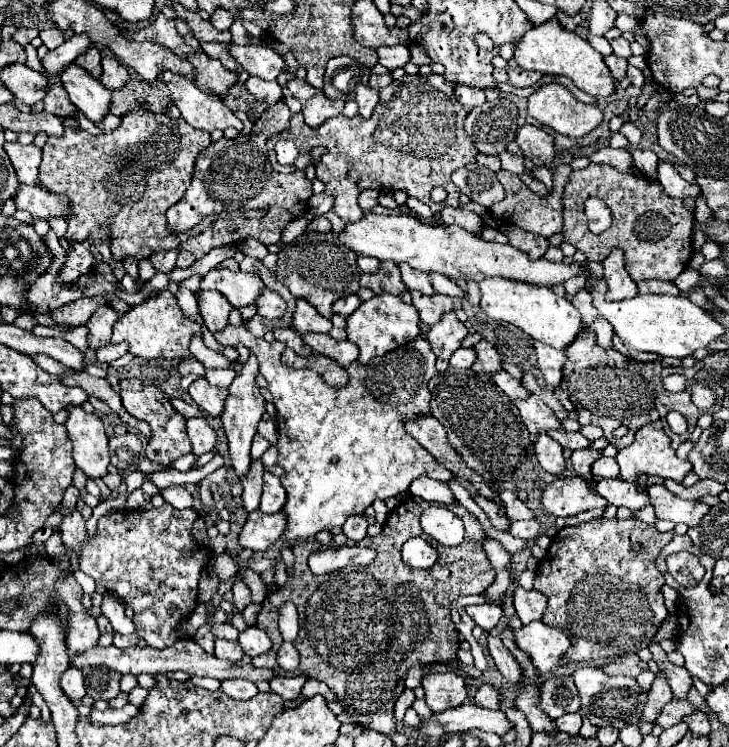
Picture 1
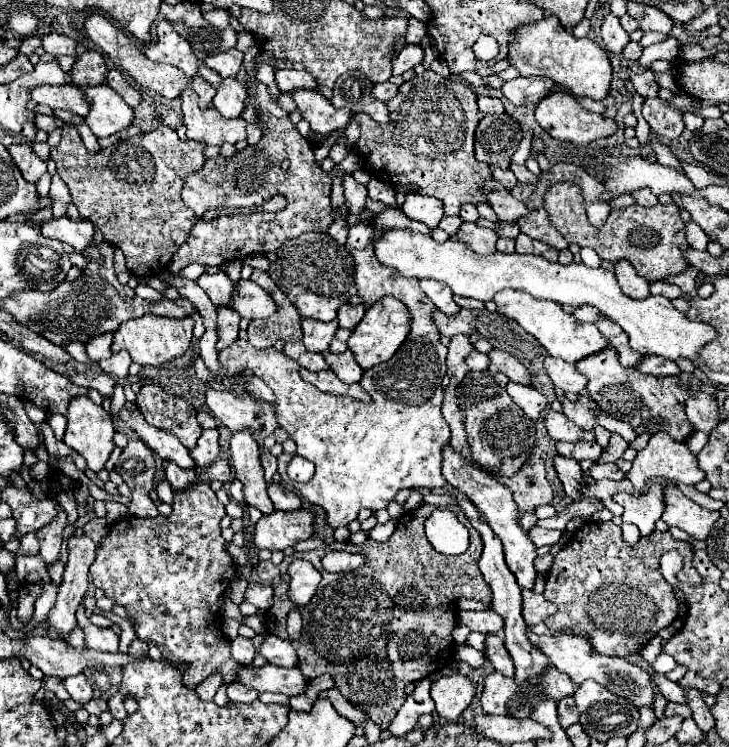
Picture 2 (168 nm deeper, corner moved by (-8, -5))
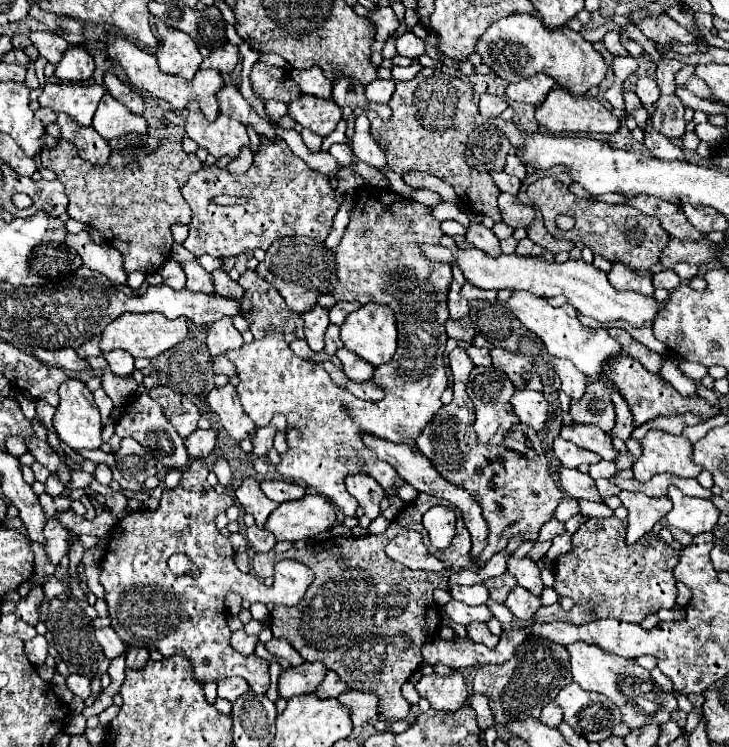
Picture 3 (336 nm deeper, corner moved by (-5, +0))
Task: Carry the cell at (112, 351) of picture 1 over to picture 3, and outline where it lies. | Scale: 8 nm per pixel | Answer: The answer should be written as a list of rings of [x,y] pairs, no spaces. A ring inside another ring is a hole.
[[[113,350],[113,352],[107,352],[103,354],[109,362],[109,370],[115,372],[117,376],[131,376],[135,366],[133,366],[133,356],[129,356],[129,352],[125,350]]]

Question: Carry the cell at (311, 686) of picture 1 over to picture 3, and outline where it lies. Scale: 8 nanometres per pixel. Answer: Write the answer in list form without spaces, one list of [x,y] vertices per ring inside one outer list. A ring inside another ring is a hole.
[[[345,692],[337,698],[343,706],[347,706],[351,710],[351,720],[353,720],[353,726],[361,726],[373,718],[379,716],[379,698],[373,696],[373,694],[367,694],[367,692]]]

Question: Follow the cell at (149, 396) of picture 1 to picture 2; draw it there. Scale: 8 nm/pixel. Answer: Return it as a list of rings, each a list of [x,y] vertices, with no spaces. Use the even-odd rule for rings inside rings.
[[[142,385],[136,393],[136,405],[150,425],[176,435],[188,451],[194,449],[202,427],[190,403],[176,395],[168,395],[162,387]]]

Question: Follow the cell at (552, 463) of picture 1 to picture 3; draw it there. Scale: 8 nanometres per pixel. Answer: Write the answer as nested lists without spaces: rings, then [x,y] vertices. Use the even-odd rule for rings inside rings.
[[[561,468],[561,486],[565,488],[565,492],[571,498],[585,498],[585,500],[593,500],[593,502],[603,502],[603,498],[599,496],[597,488],[595,488],[595,480],[589,474],[583,474],[579,470],[571,470],[571,468]]]

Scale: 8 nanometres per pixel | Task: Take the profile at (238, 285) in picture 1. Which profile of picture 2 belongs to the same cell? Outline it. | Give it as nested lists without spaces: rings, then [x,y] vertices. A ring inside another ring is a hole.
[[[220,271],[216,275],[204,273],[202,277],[198,277],[198,285],[206,291],[206,295],[210,297],[210,301],[216,307],[230,305],[230,299],[234,297],[234,291],[236,291],[236,283],[224,271]]]

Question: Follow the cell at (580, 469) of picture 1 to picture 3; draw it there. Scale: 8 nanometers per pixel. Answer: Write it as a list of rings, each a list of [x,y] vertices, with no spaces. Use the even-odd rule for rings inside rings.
[[[613,388],[611,392],[611,398],[613,398],[613,404],[615,404],[615,412],[617,412],[617,424],[615,428],[611,430],[611,436],[617,436],[621,440],[627,440],[633,432],[633,414],[629,410],[629,404],[625,402],[623,394],[619,394],[617,388]]]

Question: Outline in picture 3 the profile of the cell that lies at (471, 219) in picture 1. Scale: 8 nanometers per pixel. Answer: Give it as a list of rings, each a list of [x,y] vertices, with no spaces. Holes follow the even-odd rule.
[[[471,224],[467,228],[467,234],[465,234],[467,242],[473,244],[475,248],[483,250],[485,254],[497,258],[501,256],[501,248],[499,248],[499,238],[493,234],[493,230],[485,228],[483,224]]]

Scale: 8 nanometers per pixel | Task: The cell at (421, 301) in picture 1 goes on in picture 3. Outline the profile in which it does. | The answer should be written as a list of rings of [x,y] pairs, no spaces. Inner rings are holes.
[[[465,316],[465,318],[461,318],[461,320],[449,320],[447,324],[445,324],[445,328],[447,328],[447,336],[449,338],[453,338],[453,340],[463,340],[463,342],[473,342],[473,338],[475,338],[475,328],[473,328],[473,324],[471,324],[471,320],[469,320],[469,316]]]

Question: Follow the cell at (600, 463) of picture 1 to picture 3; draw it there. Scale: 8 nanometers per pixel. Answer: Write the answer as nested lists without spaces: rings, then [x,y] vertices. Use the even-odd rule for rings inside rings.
[[[601,460],[599,464],[593,464],[593,466],[589,468],[589,476],[591,476],[593,480],[597,480],[597,478],[611,478],[611,476],[615,476],[615,474],[617,474],[615,462],[605,462],[605,460]]]

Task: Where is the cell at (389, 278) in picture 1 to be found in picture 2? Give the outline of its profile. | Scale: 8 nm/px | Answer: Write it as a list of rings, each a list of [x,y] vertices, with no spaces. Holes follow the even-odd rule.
[[[368,245],[368,247],[362,249],[362,251],[356,251],[356,249],[348,249],[348,251],[352,251],[354,263],[356,263],[356,277],[354,277],[354,279],[356,279],[358,295],[364,299],[364,305],[366,305],[366,307],[370,307],[372,301],[376,301],[376,297],[392,295],[392,297],[400,299],[400,301],[412,311],[412,331],[410,331],[408,339],[404,341],[404,345],[396,351],[396,355],[394,355],[392,359],[388,359],[386,363],[380,363],[380,365],[376,365],[376,367],[364,371],[364,375],[362,375],[362,387],[364,387],[364,389],[368,391],[368,395],[372,397],[371,403],[364,403],[352,399],[351,397],[336,397],[336,395],[324,395],[324,393],[320,393],[320,389],[312,387],[312,383],[306,383],[304,379],[300,379],[300,375],[298,375],[298,367],[300,367],[300,365],[298,365],[294,359],[288,359],[288,355],[284,355],[282,351],[276,351],[274,347],[268,347],[268,349],[256,349],[256,347],[252,347],[250,341],[236,339],[236,343],[232,343],[232,347],[226,347],[224,351],[220,351],[220,363],[222,363],[222,367],[224,367],[226,373],[238,373],[240,369],[248,367],[248,369],[254,371],[254,375],[258,375],[258,377],[260,377],[264,383],[268,383],[270,389],[274,391],[274,395],[276,395],[274,409],[276,409],[276,413],[278,413],[278,423],[280,423],[280,427],[284,427],[286,433],[290,435],[290,439],[294,439],[294,443],[296,443],[296,455],[300,455],[300,457],[304,457],[304,459],[308,459],[308,461],[312,461],[312,463],[316,465],[316,473],[314,473],[314,477],[312,477],[310,481],[306,481],[306,483],[298,483],[298,481],[292,481],[292,479],[286,475],[286,465],[288,465],[288,461],[290,461],[290,455],[280,455],[280,457],[278,457],[278,473],[280,473],[280,477],[282,477],[282,483],[284,483],[284,487],[294,489],[294,491],[296,491],[296,493],[308,503],[308,505],[324,509],[324,513],[326,513],[326,523],[328,523],[332,529],[336,529],[336,527],[348,527],[348,525],[358,517],[358,511],[360,511],[360,509],[370,509],[370,511],[386,509],[386,505],[396,497],[396,493],[398,493],[400,489],[414,489],[414,487],[442,489],[442,487],[448,483],[448,481],[444,479],[444,475],[442,475],[442,469],[440,469],[440,467],[442,467],[442,465],[440,465],[440,463],[442,463],[442,447],[440,447],[440,445],[444,445],[444,443],[450,441],[450,429],[448,429],[446,419],[442,417],[442,403],[444,403],[442,379],[444,379],[444,375],[446,375],[446,363],[444,363],[444,361],[446,361],[446,347],[440,343],[440,333],[438,333],[438,329],[436,329],[436,325],[434,325],[434,321],[432,321],[432,311],[434,311],[436,307],[434,307],[434,303],[432,303],[432,301],[420,291],[416,279],[402,277],[398,271],[392,271],[390,267],[384,267],[382,263],[378,263],[372,245]]]

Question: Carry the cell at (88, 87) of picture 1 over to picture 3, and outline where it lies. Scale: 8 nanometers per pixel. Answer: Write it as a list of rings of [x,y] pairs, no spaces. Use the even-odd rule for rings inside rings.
[[[105,94],[99,102],[99,108],[93,118],[93,128],[105,138],[121,138],[131,132],[147,134],[147,122],[143,116],[131,114],[121,102],[117,102],[111,94]]]

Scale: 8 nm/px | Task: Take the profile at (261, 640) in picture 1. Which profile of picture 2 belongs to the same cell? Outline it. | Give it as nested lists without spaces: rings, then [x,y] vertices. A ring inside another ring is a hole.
[[[266,635],[262,647],[258,649],[258,653],[264,659],[268,659],[268,663],[280,665],[280,667],[296,667],[296,661],[298,661],[292,643],[284,641],[276,635]]]

